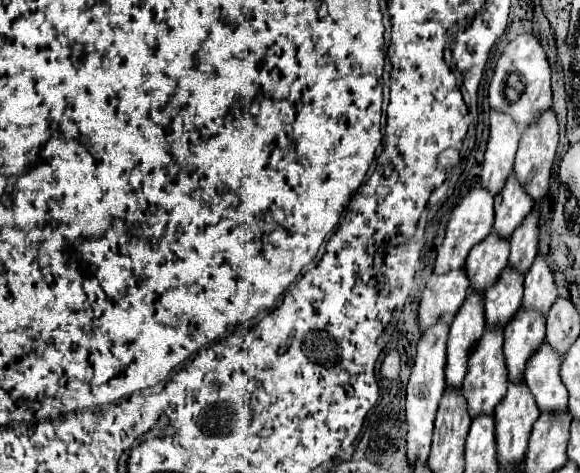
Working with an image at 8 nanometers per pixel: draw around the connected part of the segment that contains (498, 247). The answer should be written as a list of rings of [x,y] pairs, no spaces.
[[[491,232],[489,238],[473,246],[465,264],[471,290],[483,294],[483,290],[487,290],[489,286],[493,286],[493,282],[497,282],[497,276],[507,266],[509,246],[511,246],[509,240],[497,238],[495,232]]]

